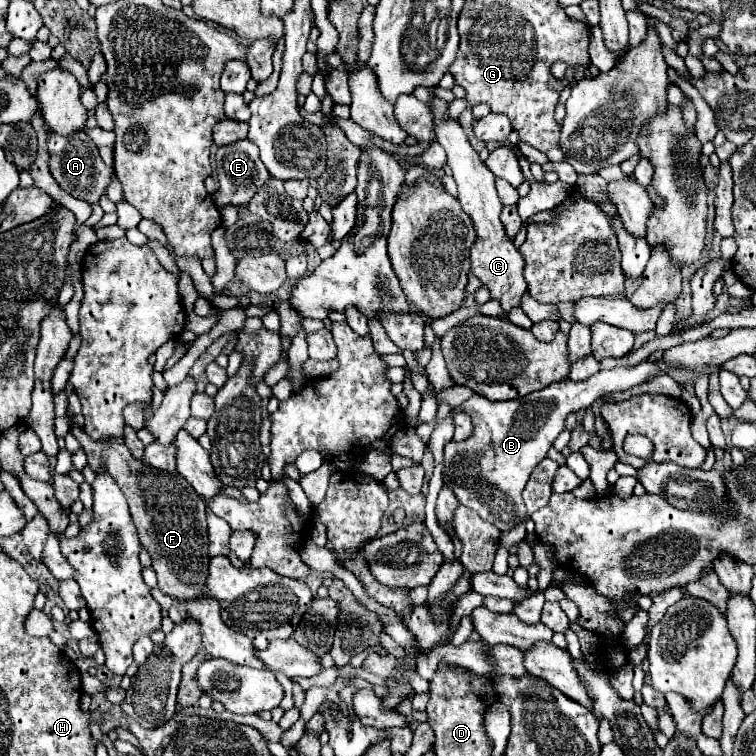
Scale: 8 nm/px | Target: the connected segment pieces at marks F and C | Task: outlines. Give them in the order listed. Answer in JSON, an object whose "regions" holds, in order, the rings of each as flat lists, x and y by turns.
{"regions":[[[72,426,72,432,86,450,90,468,96,472,96,466,104,462,108,474,122,486,140,542,152,556,152,568,158,574,160,590,176,600,188,600,202,594,210,566,204,498,200,498,178,472,170,474,136,460,124,442,112,442,112,446,108,446,108,442,92,442,82,428]],[[434,98,434,124,436,124,436,140,444,146,448,152,448,166,452,168,452,176,458,186,458,200,462,208,470,214,474,228,476,228,476,242,472,246,470,262,472,262,472,274,480,278,480,282,490,290,490,298,500,302,502,316,508,316,512,308,518,308,522,302,522,296,528,292,528,282,524,278,524,258,516,250,514,242,506,234,502,222,500,222,500,210,502,202,496,194,494,186,494,174,486,168,486,164,480,160,478,152,470,146,462,126,458,120,446,120,444,112,448,108,446,100]]]}

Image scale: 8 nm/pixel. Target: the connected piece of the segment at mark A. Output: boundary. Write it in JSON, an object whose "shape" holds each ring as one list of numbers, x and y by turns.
{"shape":[[80,130,74,136,58,136,52,132,52,138,48,138,48,150,52,150,52,176,74,198,86,200,88,204,98,204,100,196,104,194,106,186,110,184,112,170,102,162,96,144]]}

